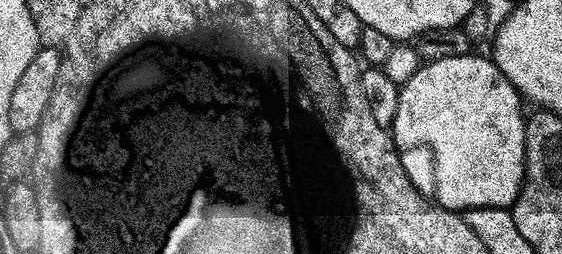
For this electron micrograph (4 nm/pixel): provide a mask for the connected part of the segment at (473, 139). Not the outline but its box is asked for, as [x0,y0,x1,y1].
[396,55,526,209]

